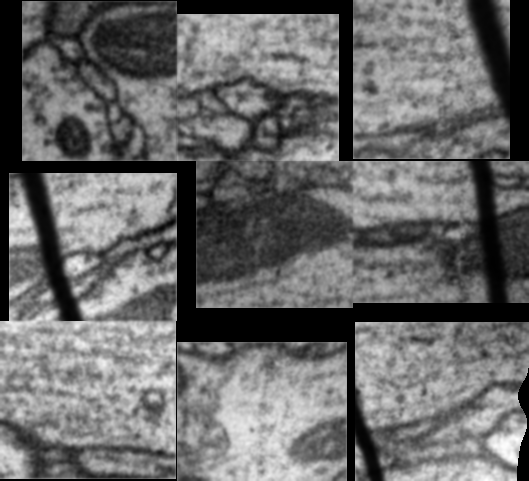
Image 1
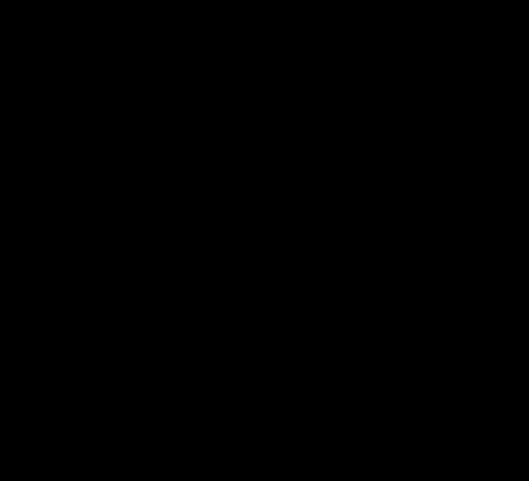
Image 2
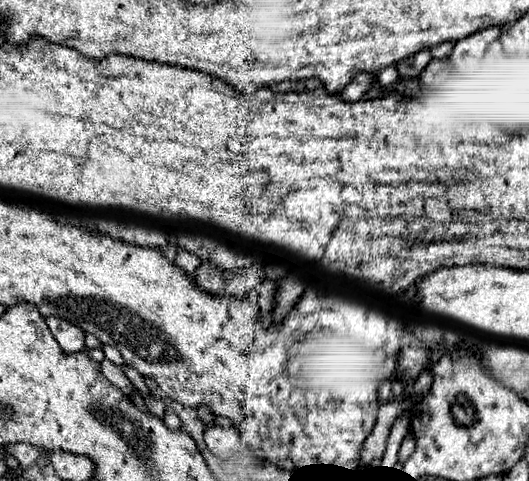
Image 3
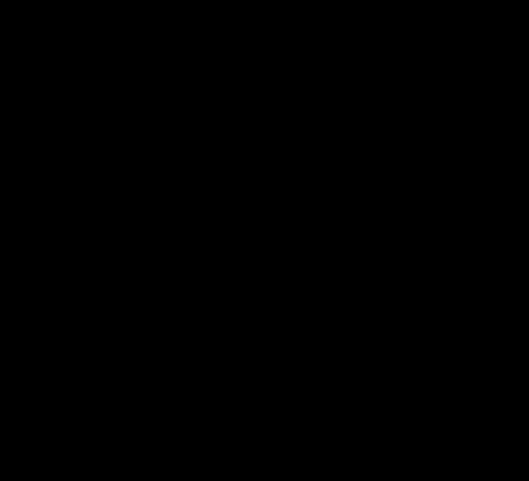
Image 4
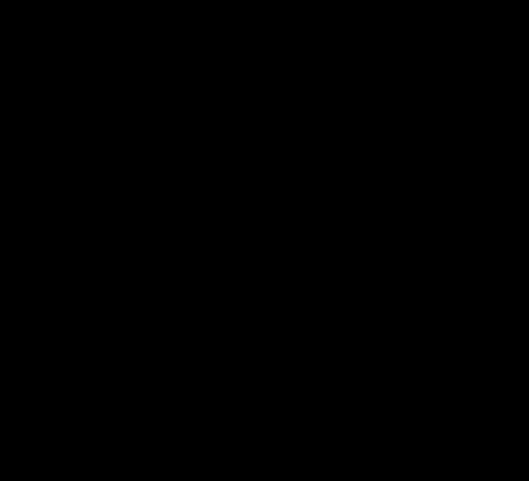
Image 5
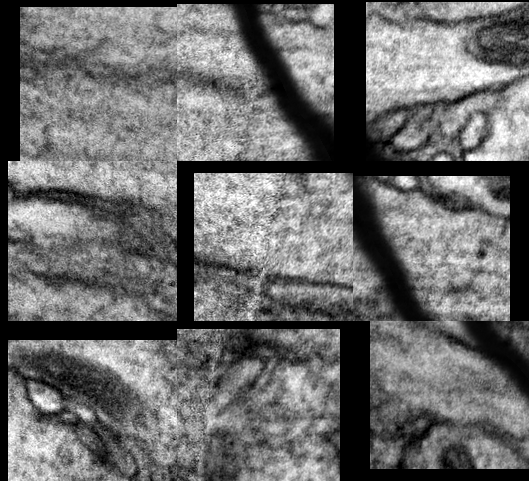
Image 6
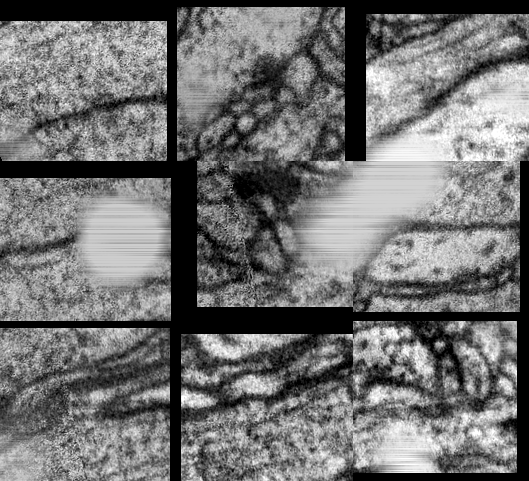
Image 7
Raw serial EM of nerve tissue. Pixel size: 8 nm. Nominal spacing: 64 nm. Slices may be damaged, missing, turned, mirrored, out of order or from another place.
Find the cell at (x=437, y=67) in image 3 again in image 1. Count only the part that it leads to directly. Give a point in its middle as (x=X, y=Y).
(x=265, y=135)

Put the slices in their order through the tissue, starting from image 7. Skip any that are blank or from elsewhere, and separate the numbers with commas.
7, 6, 3, 1

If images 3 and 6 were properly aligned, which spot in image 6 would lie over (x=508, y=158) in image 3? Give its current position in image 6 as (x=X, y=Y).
(x=452, y=225)

